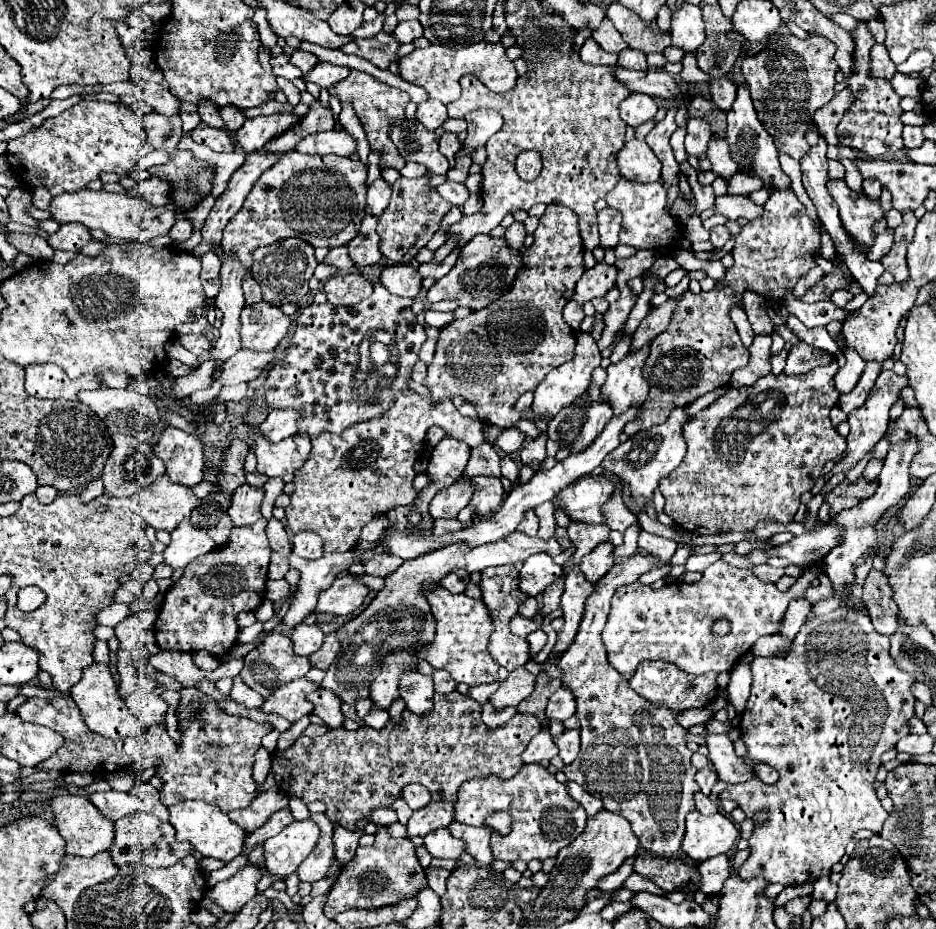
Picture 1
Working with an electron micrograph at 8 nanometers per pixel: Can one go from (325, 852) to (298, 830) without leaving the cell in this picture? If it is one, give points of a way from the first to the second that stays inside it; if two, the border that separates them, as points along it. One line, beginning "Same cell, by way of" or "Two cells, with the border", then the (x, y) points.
Two cells, with the border (296, 872), (299, 865), (316, 847), (320, 837), (319, 826), (313, 820), (310, 820)

